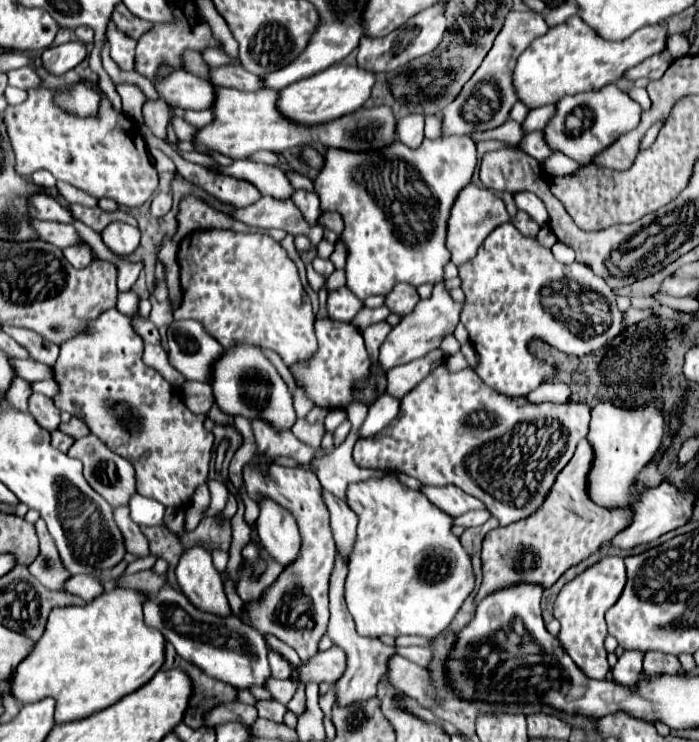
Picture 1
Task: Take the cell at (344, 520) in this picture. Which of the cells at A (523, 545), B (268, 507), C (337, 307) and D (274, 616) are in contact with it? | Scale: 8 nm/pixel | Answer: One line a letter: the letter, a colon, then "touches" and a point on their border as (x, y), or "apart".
A: apart
B: apart
C: apart
D: touches (329, 519)

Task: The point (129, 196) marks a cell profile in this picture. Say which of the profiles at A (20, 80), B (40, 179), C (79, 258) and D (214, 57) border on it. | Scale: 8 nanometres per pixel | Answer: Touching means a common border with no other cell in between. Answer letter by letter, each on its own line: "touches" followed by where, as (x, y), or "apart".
A: touches (34, 89)
B: touches (45, 170)
C: apart
D: apart

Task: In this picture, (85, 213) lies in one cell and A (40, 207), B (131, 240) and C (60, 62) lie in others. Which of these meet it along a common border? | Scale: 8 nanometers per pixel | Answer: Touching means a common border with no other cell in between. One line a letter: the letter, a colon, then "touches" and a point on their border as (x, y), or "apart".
A: touches (71, 213)
B: touches (118, 222)
C: apart

